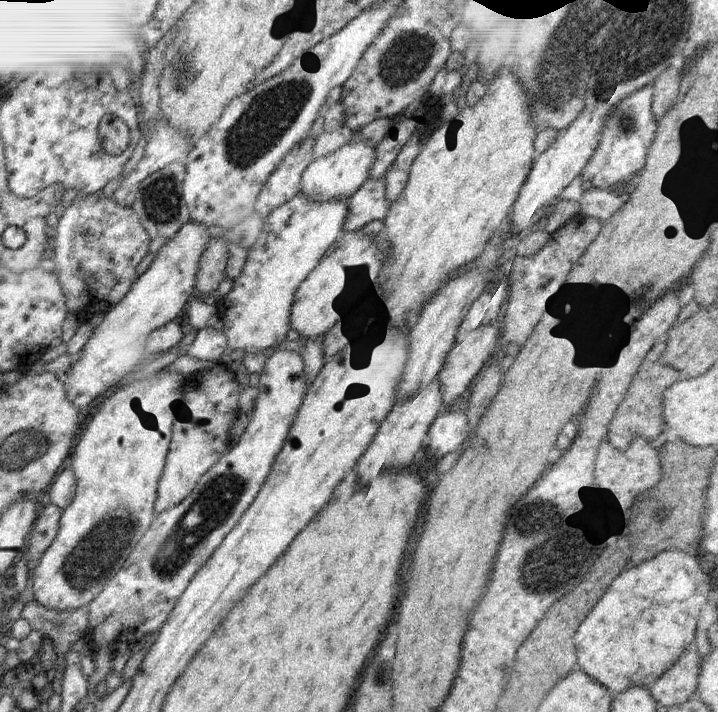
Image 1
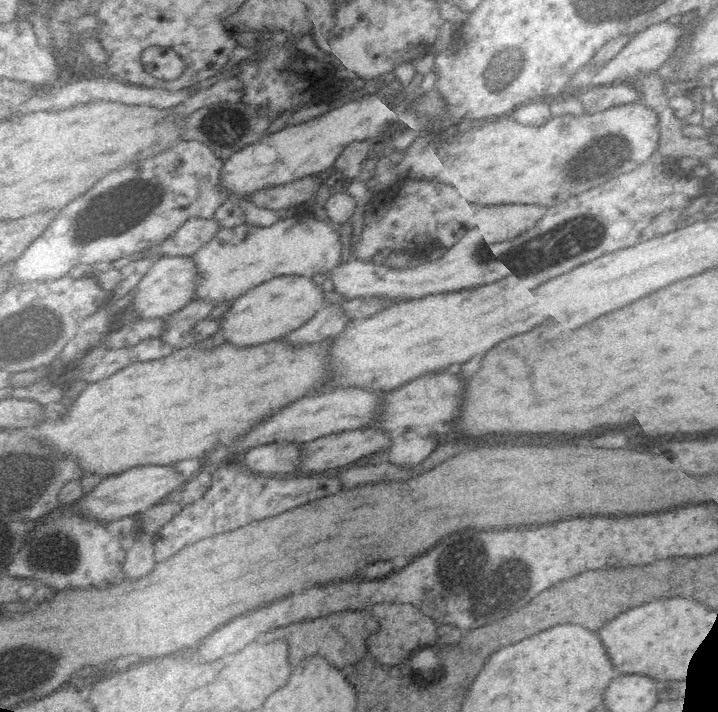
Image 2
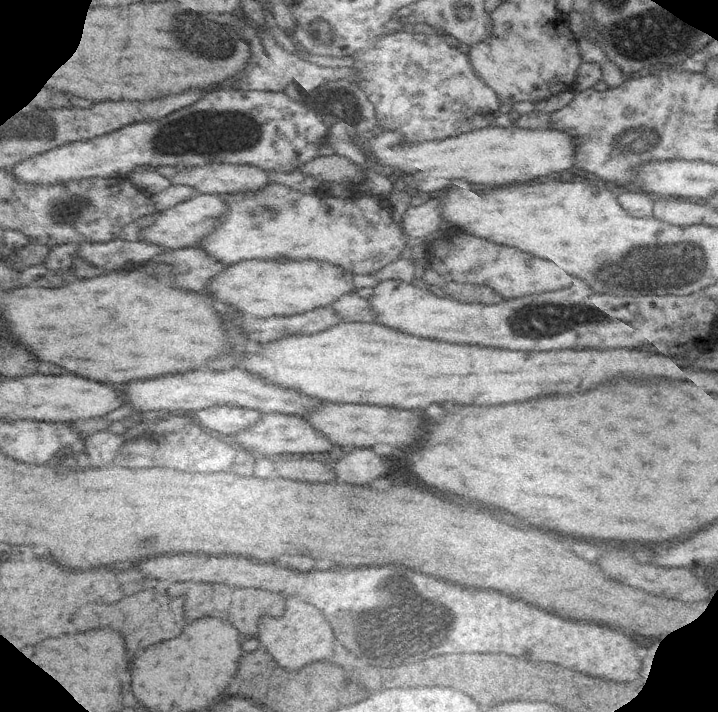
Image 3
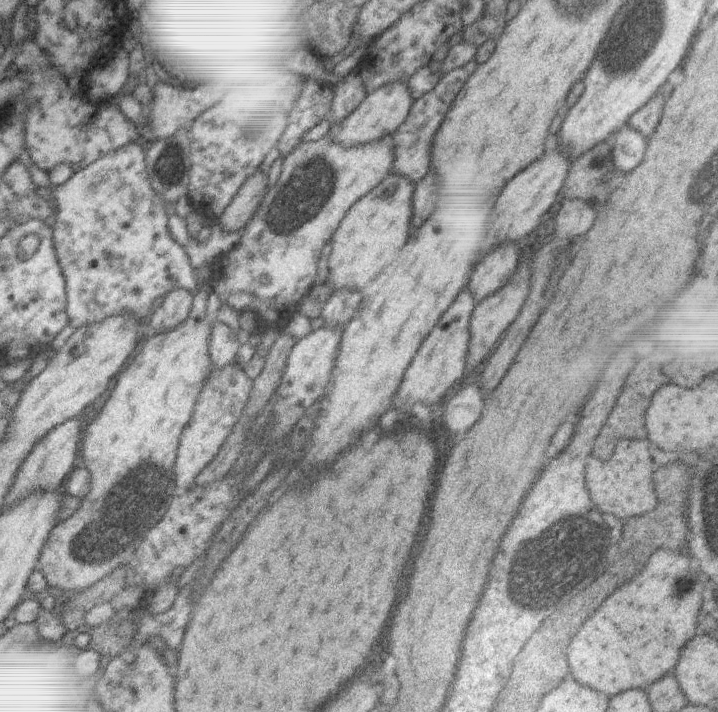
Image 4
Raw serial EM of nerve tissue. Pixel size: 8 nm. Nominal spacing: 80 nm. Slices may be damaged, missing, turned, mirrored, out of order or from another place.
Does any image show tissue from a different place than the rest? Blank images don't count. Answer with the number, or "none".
none

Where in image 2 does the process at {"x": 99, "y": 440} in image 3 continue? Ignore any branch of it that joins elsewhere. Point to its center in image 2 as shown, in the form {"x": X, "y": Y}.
{"x": 140, "y": 561}

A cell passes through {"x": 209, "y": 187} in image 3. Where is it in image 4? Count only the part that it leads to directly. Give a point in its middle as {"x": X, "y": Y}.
{"x": 316, "y": 98}

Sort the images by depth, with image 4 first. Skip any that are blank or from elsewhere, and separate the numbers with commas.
4, 3, 1, 2

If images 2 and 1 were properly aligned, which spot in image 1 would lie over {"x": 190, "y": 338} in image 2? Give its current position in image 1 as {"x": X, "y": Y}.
{"x": 373, "y": 223}

